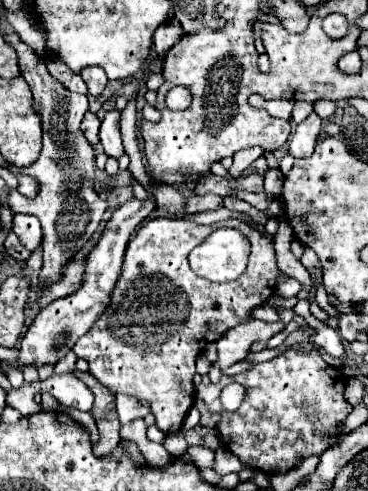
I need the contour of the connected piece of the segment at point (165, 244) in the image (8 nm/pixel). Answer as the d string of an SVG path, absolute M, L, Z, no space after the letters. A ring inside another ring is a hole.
M180 216L150 218L128 242L110 312L104 312L98 322L76 340L72 350L90 362L90 374L112 394L122 392L148 402L156 426L166 434L178 432L194 404L192 376L196 374L194 362L198 354L204 352L210 342L216 342L226 330L250 320L252 310L276 292L278 273L270 240L242 220L200 226L194 220ZM218 226L240 230L250 238L251 244L246 270L238 280L222 284L196 276L186 258L188 252ZM110 326L166 326L170 340L162 344L130 344L114 336Z

